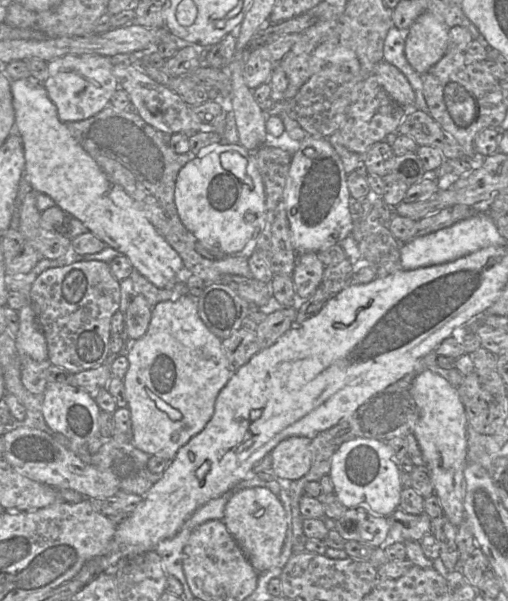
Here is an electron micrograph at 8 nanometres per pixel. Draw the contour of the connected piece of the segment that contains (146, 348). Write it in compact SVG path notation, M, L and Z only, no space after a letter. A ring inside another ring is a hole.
M190 294L181 296L176 300L168 300L157 303L151 311L151 320L147 332L141 338L134 341L127 341L125 343L125 351L122 354L126 354L126 357L129 361L129 368L122 379L126 397L128 401L128 408L131 412L131 421L133 427L133 440L132 443L134 446L151 456L158 456L169 461L172 461L178 450L186 445L192 437L199 434L208 422L213 417L215 411L216 399L220 391L225 387L225 385L230 380L234 372L231 371L229 367L229 362L225 354L222 339L216 336L202 321L199 312L198 312L198 302L197 297L194 297Z

